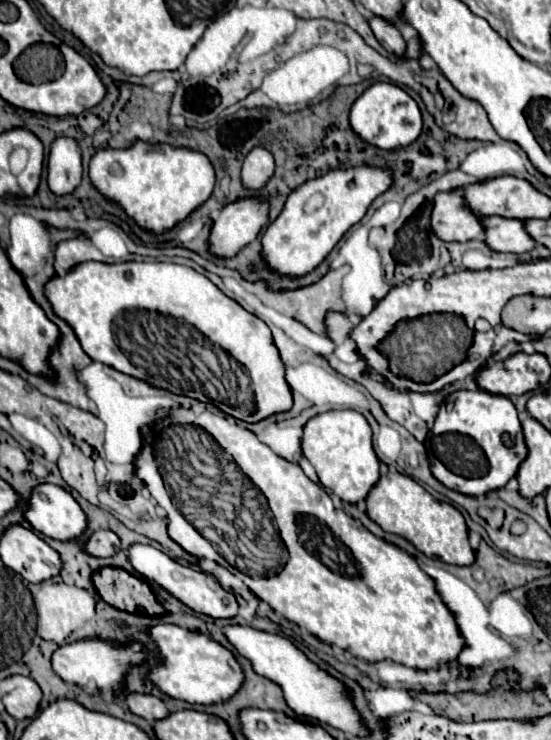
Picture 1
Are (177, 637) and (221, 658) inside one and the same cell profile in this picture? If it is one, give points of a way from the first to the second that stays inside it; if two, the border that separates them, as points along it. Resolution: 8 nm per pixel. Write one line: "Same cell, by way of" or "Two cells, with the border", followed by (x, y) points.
Same cell, by way of (199, 646)

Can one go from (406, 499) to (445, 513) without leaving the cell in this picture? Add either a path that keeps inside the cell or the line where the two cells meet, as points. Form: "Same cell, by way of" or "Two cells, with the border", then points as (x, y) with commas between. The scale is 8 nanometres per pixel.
Same cell, by way of (422, 514)

